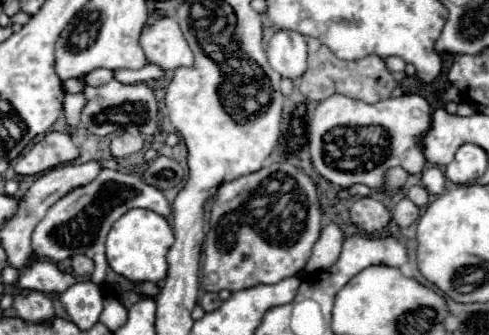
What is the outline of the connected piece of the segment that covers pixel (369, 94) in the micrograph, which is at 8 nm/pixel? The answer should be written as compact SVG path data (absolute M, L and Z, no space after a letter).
M307 38L309 44L309 66L305 70L305 74L299 78L299 90L305 98L309 100L325 100L331 94L345 94L349 98L355 100L363 100L363 102L379 102L391 96L391 92L395 90L397 82L393 78L393 74L387 70L385 62L379 56L365 56L361 60L353 60L353 62L345 62L339 60L325 44L321 44L317 38Z

